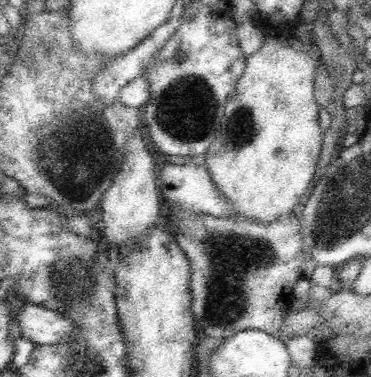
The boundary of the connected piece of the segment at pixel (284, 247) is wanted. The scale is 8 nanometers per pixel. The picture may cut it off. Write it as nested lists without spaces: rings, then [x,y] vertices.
[[[170,204],[170,206],[172,206],[170,222],[178,228],[174,238],[189,260],[191,309],[196,327],[202,328],[204,336],[219,339],[227,339],[228,336],[234,336],[237,332],[245,330],[263,330],[275,337],[283,338],[285,336],[281,332],[283,318],[295,304],[294,284],[305,276],[300,269],[306,258],[300,220],[292,213],[266,224],[236,214],[215,217],[184,209],[182,205]]]

